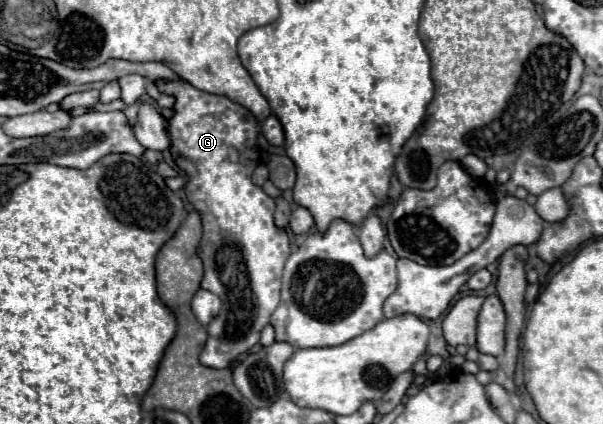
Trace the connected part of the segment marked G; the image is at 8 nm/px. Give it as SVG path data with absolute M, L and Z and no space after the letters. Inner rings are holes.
M157 81L156 86L159 87L159 91L173 93L177 97L177 103L173 107L175 115L169 119L171 153L179 169L187 175L185 195L203 221L203 237L197 247L197 255L205 265L205 277L201 287L215 293L221 299L219 315L211 321L211 325L207 325L209 337L199 355L199 363L213 369L225 369L237 355L259 343L263 327L269 323L271 313L279 305L281 273L287 261L287 231L277 227L273 221L275 201L251 181L253 169L259 165L261 159L257 149L257 135L261 131L261 125L253 121L253 115L245 107L233 103L231 99L199 91L187 81Z

